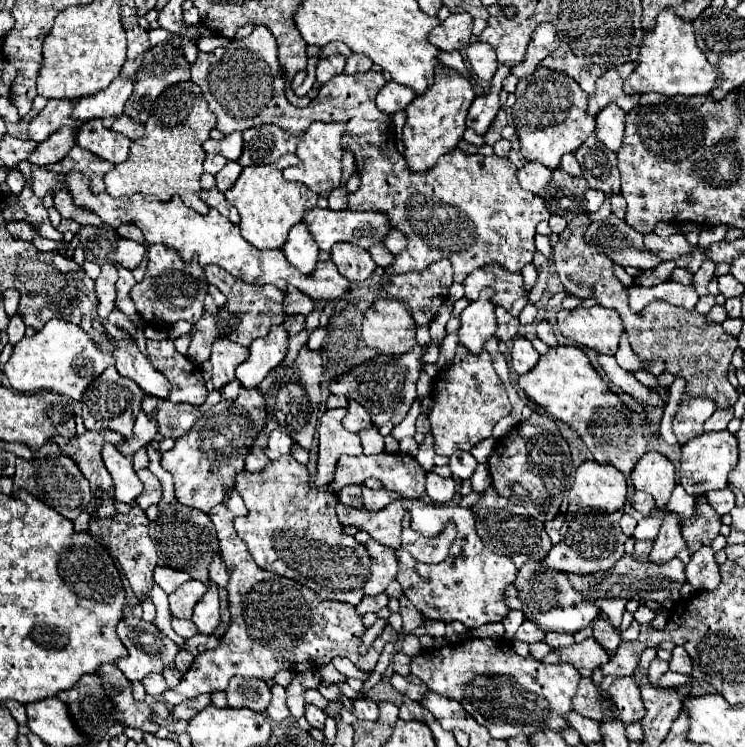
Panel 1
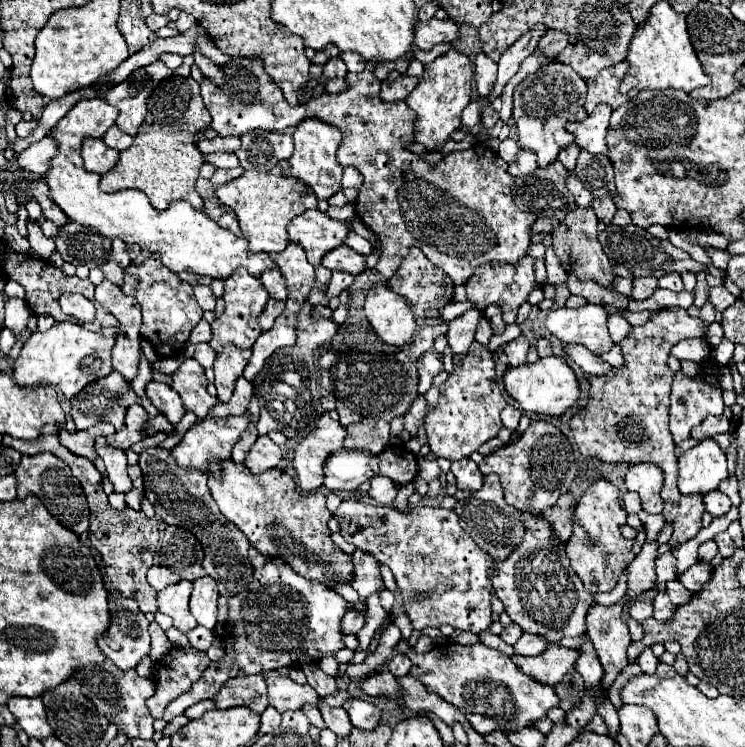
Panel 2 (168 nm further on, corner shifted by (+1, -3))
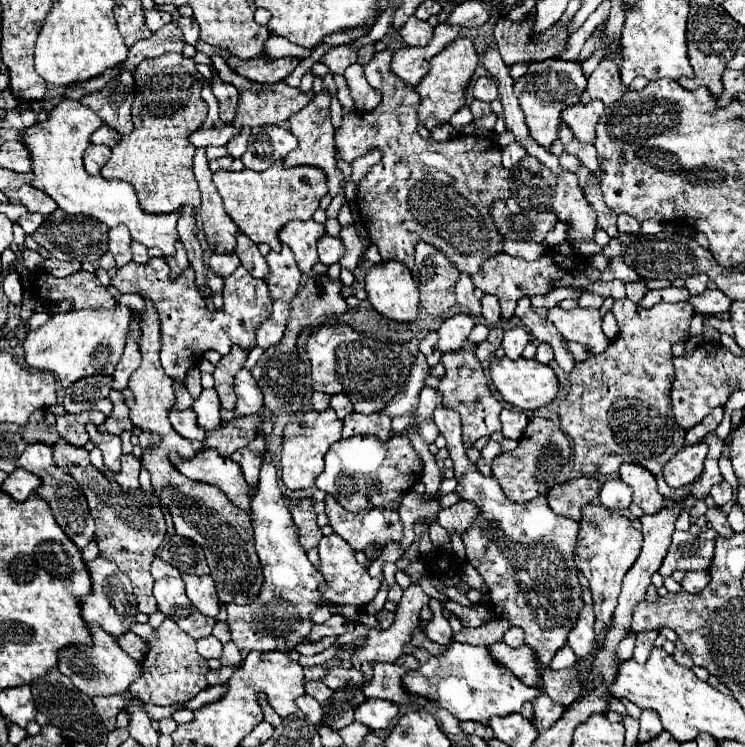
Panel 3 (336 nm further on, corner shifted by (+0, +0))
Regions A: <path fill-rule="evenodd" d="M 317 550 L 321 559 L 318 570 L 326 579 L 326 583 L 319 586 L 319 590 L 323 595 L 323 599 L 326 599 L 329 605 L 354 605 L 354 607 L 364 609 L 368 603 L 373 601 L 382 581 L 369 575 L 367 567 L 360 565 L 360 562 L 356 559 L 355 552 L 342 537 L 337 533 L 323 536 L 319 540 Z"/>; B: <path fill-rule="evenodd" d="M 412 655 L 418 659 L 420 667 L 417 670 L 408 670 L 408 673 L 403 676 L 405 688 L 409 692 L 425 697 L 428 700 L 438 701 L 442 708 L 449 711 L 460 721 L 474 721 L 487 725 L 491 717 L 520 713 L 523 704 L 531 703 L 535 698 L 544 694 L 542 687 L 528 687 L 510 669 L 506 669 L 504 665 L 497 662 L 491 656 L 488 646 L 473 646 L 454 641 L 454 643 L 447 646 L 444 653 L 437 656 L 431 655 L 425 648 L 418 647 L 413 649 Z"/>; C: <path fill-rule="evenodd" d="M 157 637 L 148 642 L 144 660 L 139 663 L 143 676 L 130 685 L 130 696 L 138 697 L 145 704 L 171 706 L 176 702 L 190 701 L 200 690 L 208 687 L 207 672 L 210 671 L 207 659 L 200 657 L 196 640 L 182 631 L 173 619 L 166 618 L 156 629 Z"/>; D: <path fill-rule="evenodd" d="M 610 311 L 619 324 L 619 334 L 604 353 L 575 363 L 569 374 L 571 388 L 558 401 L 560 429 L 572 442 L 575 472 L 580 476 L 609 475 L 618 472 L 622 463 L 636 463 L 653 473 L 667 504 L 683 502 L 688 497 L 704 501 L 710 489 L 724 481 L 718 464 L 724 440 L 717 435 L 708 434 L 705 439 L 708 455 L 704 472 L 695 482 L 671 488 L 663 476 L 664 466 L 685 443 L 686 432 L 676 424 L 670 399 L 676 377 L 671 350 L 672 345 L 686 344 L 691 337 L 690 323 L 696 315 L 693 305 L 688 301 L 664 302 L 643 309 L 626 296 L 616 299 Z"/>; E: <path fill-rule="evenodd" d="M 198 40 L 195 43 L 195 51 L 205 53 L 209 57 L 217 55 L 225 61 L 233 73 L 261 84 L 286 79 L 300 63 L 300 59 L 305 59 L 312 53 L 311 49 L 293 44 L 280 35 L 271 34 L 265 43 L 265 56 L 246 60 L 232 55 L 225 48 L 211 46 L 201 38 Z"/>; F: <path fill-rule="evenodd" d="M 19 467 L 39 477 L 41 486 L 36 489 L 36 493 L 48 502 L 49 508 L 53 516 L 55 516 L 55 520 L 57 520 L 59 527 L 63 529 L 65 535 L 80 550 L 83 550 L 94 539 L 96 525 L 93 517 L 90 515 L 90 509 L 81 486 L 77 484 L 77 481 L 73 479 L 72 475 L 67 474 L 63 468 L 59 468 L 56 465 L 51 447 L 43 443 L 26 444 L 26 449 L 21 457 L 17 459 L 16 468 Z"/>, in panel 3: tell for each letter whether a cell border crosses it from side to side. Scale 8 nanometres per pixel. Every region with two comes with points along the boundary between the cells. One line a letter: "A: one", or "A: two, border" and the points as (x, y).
A: one
B: one
C: one
D: one
E: two, border (265, 55), (275, 58), (291, 56), (299, 60)
F: one

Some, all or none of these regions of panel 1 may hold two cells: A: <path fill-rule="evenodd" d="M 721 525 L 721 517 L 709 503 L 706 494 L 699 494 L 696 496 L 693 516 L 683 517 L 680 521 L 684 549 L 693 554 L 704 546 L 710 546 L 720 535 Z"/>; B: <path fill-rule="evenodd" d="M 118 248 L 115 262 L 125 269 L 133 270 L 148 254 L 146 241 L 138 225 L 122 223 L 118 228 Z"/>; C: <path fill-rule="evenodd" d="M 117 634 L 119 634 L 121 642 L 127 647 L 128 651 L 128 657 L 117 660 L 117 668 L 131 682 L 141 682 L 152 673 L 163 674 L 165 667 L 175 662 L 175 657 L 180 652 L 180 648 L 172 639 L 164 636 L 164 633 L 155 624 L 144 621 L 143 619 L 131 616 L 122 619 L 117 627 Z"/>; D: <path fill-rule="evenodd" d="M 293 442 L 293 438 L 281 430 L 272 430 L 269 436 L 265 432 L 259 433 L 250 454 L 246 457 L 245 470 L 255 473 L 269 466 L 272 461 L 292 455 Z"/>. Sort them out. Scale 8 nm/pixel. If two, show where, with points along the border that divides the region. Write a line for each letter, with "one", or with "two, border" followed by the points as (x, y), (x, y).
A: one
B: two, border (119, 237), (131, 238), (145, 245)
C: one
D: two, border (268, 436), (264, 452), (272, 460)

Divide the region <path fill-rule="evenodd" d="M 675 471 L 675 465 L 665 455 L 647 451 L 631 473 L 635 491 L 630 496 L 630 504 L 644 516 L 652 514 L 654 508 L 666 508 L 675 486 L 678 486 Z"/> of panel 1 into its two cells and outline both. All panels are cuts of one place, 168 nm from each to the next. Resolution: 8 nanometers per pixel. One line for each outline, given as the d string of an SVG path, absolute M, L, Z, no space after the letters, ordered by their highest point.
M647 451L633 468L632 483L635 490L653 496L656 508L664 509L675 486L678 486L675 471L675 465L665 455L657 451Z
M635 490L632 493L633 494L630 496L630 504L644 516L652 514L653 509L656 508L653 496L649 495L649 493L638 490Z

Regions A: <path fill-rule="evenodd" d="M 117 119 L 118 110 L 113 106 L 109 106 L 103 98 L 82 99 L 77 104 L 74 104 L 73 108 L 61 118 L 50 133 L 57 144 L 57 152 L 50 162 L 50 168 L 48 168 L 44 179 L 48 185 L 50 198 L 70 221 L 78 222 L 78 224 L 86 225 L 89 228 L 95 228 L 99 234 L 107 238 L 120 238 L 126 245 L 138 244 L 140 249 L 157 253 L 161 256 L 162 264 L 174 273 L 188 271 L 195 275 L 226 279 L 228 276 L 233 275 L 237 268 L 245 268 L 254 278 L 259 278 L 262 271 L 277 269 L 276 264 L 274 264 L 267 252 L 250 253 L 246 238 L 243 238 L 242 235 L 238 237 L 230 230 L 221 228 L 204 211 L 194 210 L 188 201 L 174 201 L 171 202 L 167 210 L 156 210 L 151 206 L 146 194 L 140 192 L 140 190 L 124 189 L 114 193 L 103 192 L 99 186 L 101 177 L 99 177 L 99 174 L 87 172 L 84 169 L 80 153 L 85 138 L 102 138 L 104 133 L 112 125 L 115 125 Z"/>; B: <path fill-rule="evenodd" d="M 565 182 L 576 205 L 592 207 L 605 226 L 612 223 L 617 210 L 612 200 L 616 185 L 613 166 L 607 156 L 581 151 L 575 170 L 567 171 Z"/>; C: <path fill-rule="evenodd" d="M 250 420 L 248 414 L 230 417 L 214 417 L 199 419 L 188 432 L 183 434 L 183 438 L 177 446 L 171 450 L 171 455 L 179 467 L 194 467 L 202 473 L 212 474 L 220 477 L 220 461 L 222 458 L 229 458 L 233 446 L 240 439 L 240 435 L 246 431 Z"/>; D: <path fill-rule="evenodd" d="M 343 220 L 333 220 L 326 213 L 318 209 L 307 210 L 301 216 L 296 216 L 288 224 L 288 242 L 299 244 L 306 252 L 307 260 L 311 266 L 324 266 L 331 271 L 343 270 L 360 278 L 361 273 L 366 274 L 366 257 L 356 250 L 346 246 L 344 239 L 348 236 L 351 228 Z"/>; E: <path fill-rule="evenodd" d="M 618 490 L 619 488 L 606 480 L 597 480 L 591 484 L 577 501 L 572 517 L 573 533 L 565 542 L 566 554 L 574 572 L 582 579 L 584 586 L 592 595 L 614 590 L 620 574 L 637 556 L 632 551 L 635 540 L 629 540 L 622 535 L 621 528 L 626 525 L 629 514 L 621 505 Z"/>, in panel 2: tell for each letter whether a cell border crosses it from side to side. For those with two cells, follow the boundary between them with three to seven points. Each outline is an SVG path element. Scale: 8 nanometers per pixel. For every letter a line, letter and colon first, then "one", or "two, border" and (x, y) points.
A: one
B: two, border (575, 170), (577, 178), (591, 195), (591, 206)
C: one
D: two, border (344, 244), (342, 243), (331, 249), (320, 260), (321, 264)
E: one

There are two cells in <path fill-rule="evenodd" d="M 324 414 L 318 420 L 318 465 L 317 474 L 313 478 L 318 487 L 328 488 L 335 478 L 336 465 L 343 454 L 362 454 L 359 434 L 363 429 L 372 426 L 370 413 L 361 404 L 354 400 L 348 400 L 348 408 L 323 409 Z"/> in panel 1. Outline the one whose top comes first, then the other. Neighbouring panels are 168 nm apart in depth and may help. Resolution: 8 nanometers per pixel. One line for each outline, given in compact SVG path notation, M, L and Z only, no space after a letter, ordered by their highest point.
M348 400L347 412L343 419L343 426L350 433L358 434L363 429L368 429L368 426L372 426L370 413L367 413L367 410L357 401Z
M323 409L324 414L318 420L317 432L318 432L318 465L317 474L313 478L314 484L318 487L328 488L328 485L335 478L336 465L339 458L343 454L362 454L362 446L360 445L359 434L350 433L345 426L343 426L343 419L347 415L347 409Z

